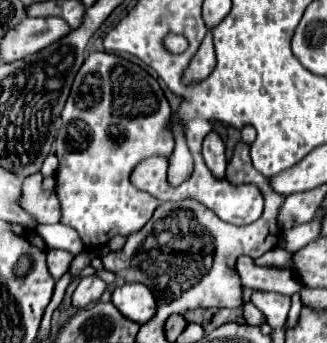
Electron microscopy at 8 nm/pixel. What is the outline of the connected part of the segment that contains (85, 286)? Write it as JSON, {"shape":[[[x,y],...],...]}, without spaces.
{"shape":[[[98,276],[90,278],[80,278],[74,294],[72,294],[72,306],[74,308],[86,308],[88,304],[94,304],[100,300],[102,292],[106,288],[106,282],[100,280]]]}

